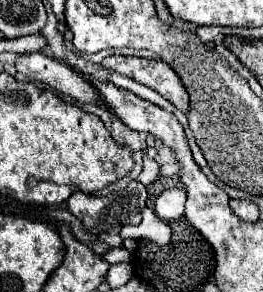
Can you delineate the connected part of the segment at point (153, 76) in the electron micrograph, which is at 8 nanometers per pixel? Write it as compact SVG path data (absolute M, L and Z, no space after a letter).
M108 56L102 60L102 66L156 90L168 102L172 102L180 112L184 114L188 112L190 106L188 92L166 62L132 58L132 56Z

